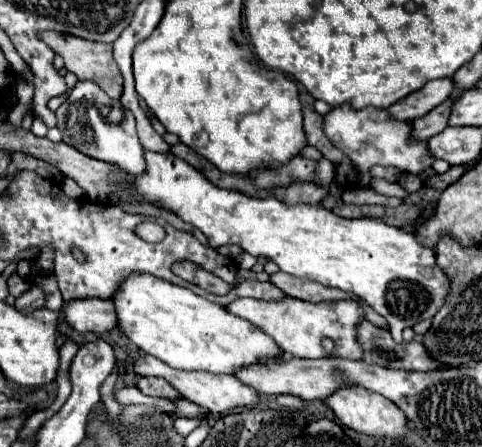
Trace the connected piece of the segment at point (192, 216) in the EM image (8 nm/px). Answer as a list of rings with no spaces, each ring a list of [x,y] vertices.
[[[146,151],[146,173],[132,177],[136,183],[136,193],[116,193],[112,197],[122,197],[134,203],[160,203],[162,209],[174,211],[186,223],[198,227],[212,249],[218,249],[228,243],[240,245],[246,253],[254,257],[264,257],[278,263],[280,271],[290,273],[294,277],[312,279],[326,287],[338,287],[342,291],[350,291],[364,299],[376,313],[380,313],[390,323],[390,333],[396,343],[402,343],[402,329],[414,327],[422,319],[434,317],[444,305],[450,293],[450,277],[438,267],[436,251],[432,247],[422,245],[414,233],[408,233],[398,227],[390,227],[378,219],[344,219],[334,215],[332,211],[308,205],[284,205],[282,201],[268,199],[250,199],[240,191],[228,191],[214,187],[206,181],[206,177],[188,167],[182,159],[176,159],[172,153],[150,153]]]

